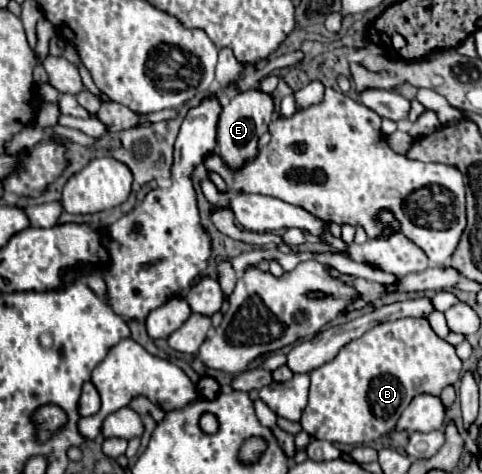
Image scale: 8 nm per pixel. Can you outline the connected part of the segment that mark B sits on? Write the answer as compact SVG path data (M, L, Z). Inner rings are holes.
M401 318L393 322L383 322L381 326L375 326L373 330L365 332L361 338L355 338L345 344L333 360L311 372L309 404L303 410L301 426L313 438L329 440L333 444L369 444L395 430L401 412L417 394L427 392L439 396L447 384L455 384L459 380L459 372L461 360L457 358L455 348L441 340L431 330L425 318Z

